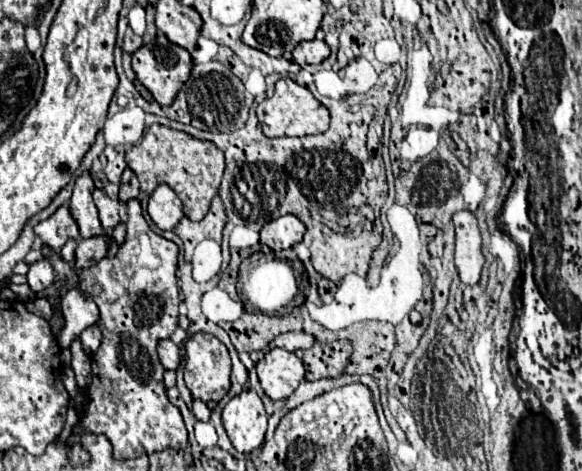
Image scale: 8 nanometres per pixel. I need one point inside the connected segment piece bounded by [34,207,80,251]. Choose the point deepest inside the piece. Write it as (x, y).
(56, 230)

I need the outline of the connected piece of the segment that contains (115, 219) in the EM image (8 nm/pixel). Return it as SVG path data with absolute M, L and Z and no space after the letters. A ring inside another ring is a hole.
M94 189L92 197L94 197L94 203L98 207L102 227L106 233L110 233L110 229L114 229L120 223L120 201L110 199L104 189Z

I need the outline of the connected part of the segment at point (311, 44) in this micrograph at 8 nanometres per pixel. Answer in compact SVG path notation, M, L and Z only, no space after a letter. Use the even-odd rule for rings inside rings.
M312 39L312 41L302 41L300 45L294 47L292 51L294 61L298 65L308 65L308 63L320 63L330 55L330 47L324 41Z

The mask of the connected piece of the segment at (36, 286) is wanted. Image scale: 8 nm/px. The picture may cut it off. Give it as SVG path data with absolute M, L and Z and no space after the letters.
M42 259L42 261L36 261L36 263L30 265L30 271L28 271L26 277L28 277L30 289L34 293L40 293L40 291L44 291L46 287L50 287L54 283L56 273L54 273L52 265L46 259Z

